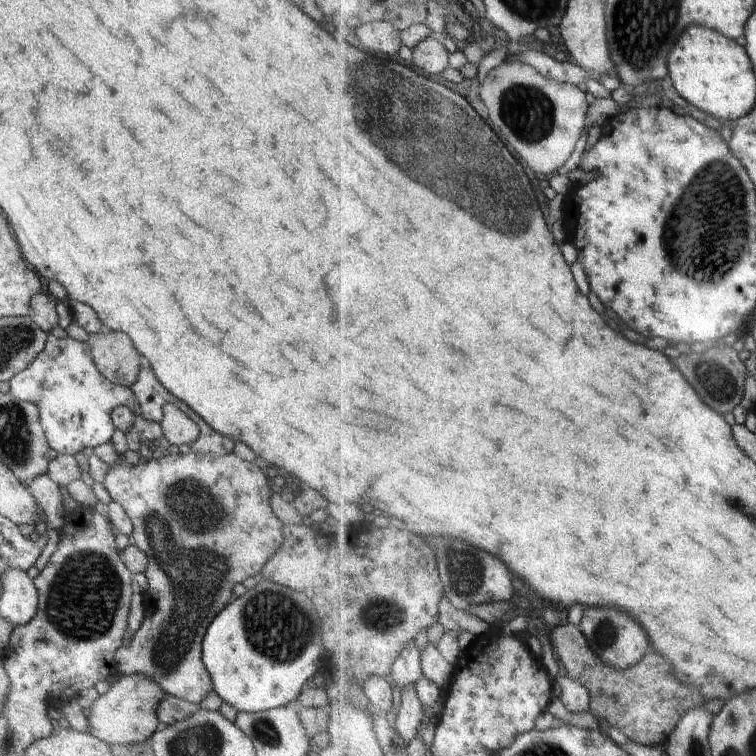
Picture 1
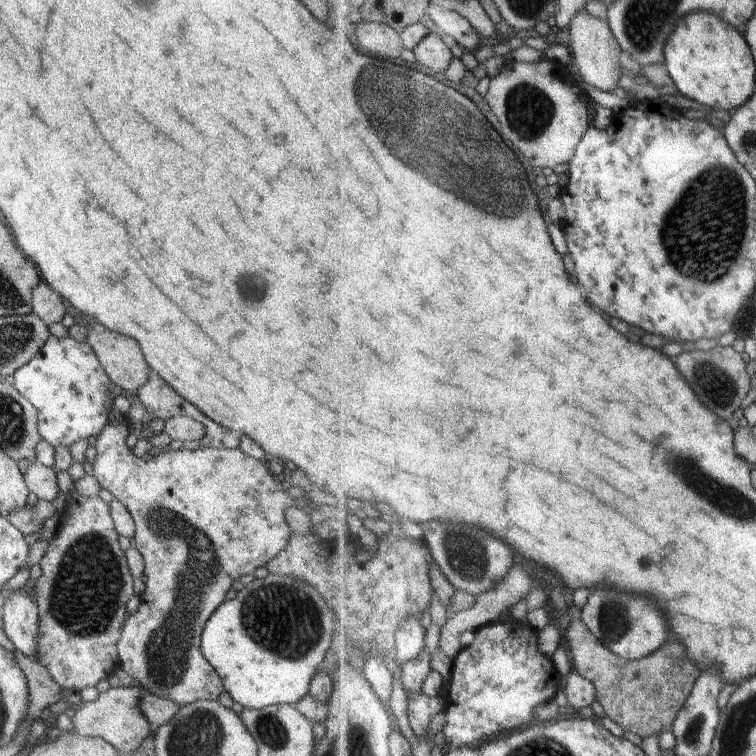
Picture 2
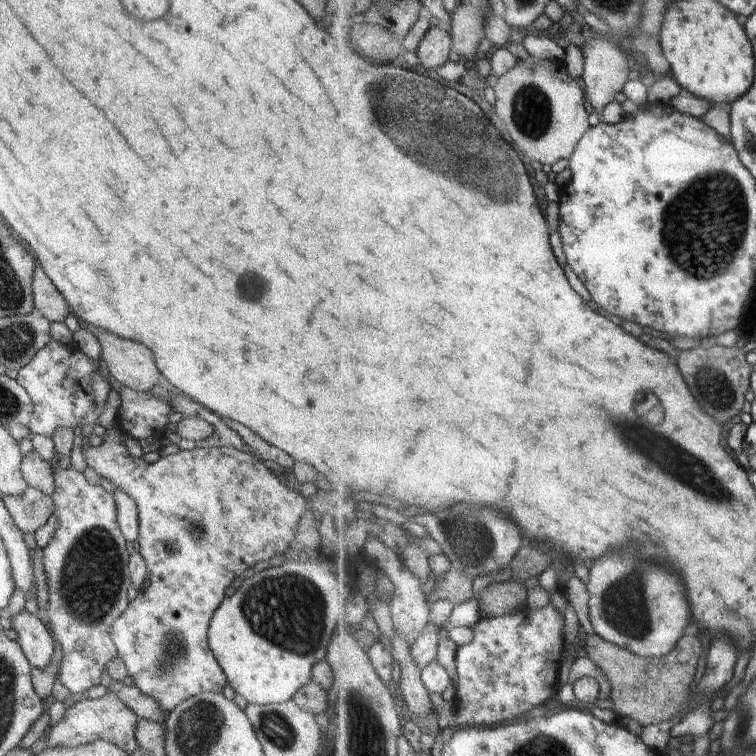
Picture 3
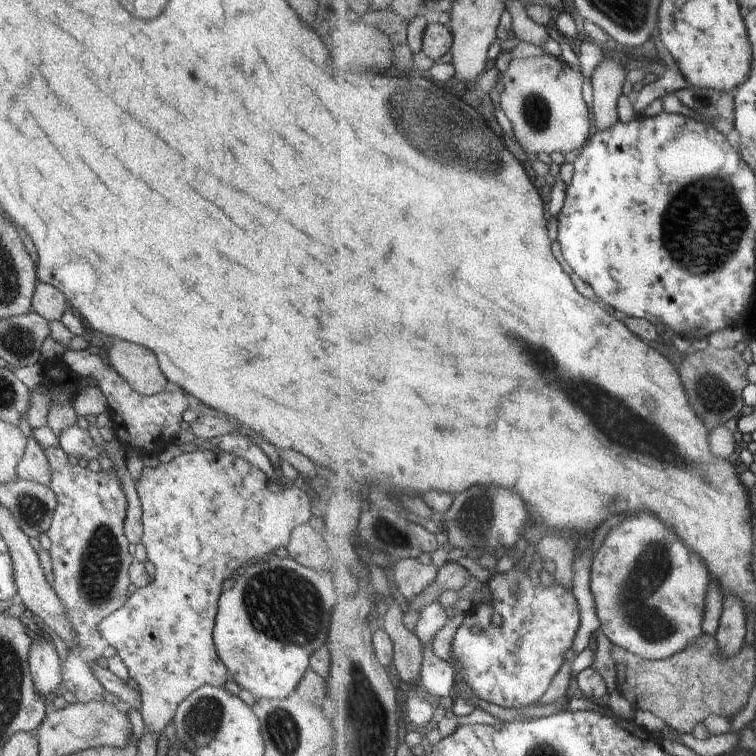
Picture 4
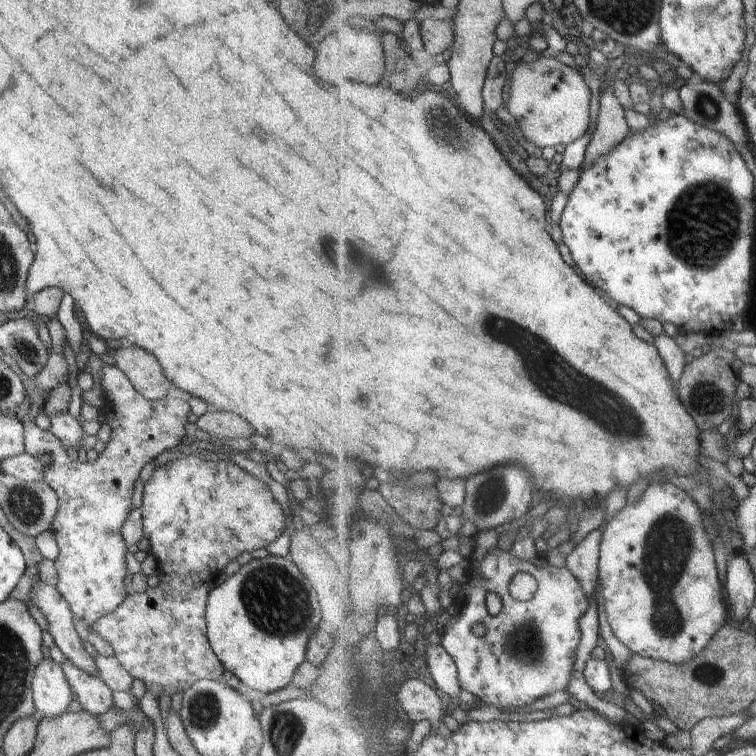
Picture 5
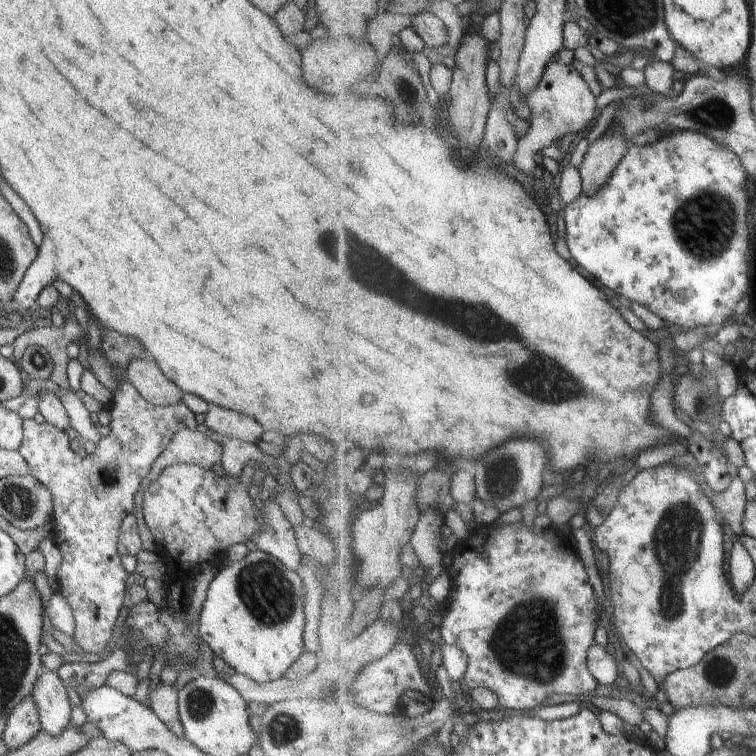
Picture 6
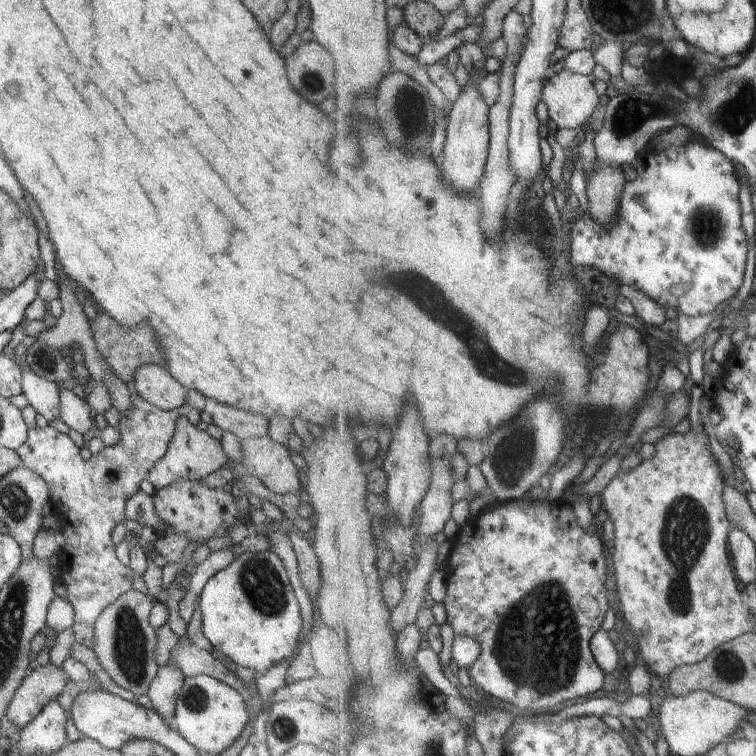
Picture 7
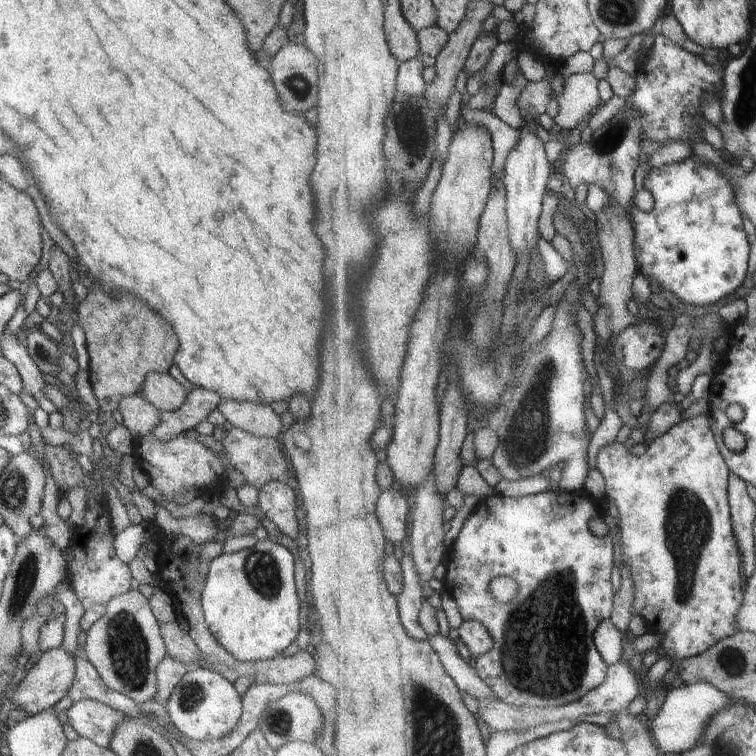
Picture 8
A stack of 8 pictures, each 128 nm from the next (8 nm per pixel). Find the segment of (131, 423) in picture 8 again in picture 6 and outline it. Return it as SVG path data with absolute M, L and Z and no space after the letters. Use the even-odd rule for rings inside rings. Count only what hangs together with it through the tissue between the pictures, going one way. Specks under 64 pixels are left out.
M71 314L66 317L65 324L61 328L57 328L54 326L47 326L44 324L38 329L32 329L30 331L24 331L12 344L12 348L14 348L14 352L12 356L10 356L10 360L17 364L17 362L21 362L24 351L30 346L30 345L38 345L41 347L44 347L51 356L52 362L53 362L53 369L51 372L50 380L54 381L57 384L57 387L62 390L70 389L70 385L68 385L68 378L66 377L66 367L68 362L70 362L70 359L68 358L68 355L66 354L66 347L71 342L79 342L79 344L83 347L83 359L85 364L88 368L95 374L96 378L100 380L108 390L110 390L113 394L113 390L115 389L115 386L118 384L118 381L115 379L114 376L114 370L113 365L110 365L106 362L104 355L100 354L98 351L95 355L90 355L91 350L87 346L88 342L88 335L86 335L82 327L77 323L76 319L74 318L74 315Z

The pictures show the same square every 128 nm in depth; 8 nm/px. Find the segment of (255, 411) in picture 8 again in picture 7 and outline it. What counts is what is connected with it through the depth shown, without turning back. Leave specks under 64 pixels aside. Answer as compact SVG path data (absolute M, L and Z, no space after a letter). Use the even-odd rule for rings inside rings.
M207 399L205 411L212 417L213 424L218 426L223 432L232 433L239 441L243 441L244 439L262 438L266 437L268 434L269 420L265 416L235 409L212 399Z

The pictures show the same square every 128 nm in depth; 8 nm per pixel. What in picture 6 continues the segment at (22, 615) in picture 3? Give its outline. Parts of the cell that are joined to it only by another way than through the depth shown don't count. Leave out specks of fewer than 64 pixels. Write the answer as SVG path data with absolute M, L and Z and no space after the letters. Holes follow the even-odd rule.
M56 671L44 672L36 679L33 696L40 726L52 736L58 736L70 723L71 704L66 686Z

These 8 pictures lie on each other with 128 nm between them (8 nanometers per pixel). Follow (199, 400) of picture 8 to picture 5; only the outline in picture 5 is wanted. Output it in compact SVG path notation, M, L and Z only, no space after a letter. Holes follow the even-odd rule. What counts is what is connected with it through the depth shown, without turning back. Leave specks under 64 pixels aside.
M115 365L102 366L100 384L106 403L104 423L111 428L111 435L106 448L94 462L71 460L62 442L50 430L38 428L28 415L22 418L21 424L25 452L42 460L43 482L54 490L59 501L51 526L60 552L54 562L58 573L56 591L72 612L74 630L80 640L93 646L104 657L115 657L112 646L98 636L92 626L100 618L115 612L130 591L124 583L128 571L125 562L128 547L121 530L134 508L134 484L146 464L182 443L191 409L186 400L171 397L154 402L145 400Z

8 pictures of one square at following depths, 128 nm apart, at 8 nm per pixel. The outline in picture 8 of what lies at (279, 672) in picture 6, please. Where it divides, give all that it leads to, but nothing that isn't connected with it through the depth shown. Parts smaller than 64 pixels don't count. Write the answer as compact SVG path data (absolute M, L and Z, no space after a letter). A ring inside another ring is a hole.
M270 538L238 553L221 554L209 565L201 592L205 622L214 638L234 658L241 661L265 661L280 656L298 636L303 611L299 582L294 577L294 555Z

